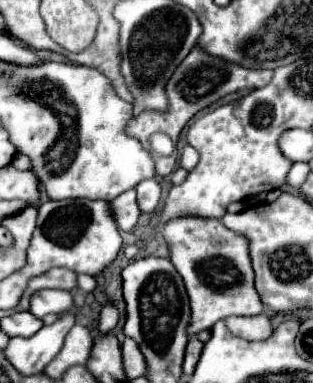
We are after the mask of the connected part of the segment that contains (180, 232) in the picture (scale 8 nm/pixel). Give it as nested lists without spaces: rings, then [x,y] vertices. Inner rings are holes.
[[[199,217],[173,219],[163,227],[161,235],[169,247],[169,259],[173,261],[175,269],[185,281],[185,289],[191,301],[191,321],[187,327],[189,335],[197,335],[203,329],[211,329],[217,321],[231,315],[261,315],[263,313],[263,303],[253,285],[253,267],[251,267],[249,247],[247,247],[245,237],[229,231],[217,219],[199,219]]]

